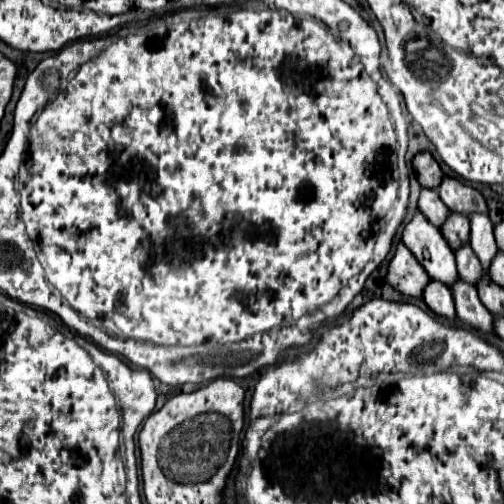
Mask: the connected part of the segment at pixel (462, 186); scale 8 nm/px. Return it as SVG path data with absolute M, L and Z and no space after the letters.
M442 177L438 193L450 211L458 211L458 213L466 213L466 215L470 215L474 211L488 213L482 193L454 177Z

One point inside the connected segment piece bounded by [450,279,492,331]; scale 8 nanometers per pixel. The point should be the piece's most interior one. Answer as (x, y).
(469, 308)

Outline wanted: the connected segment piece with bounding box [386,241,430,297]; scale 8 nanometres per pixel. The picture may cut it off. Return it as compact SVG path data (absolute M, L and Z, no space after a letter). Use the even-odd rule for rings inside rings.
M400 241L390 261L386 281L404 295L422 297L422 289L426 287L430 277L428 273L424 273L424 267L416 261L416 257L412 257L412 251Z

